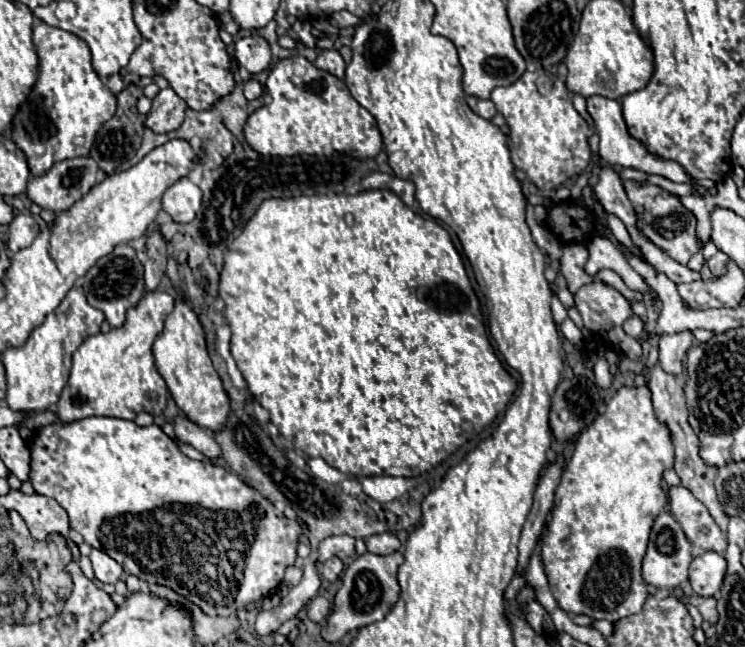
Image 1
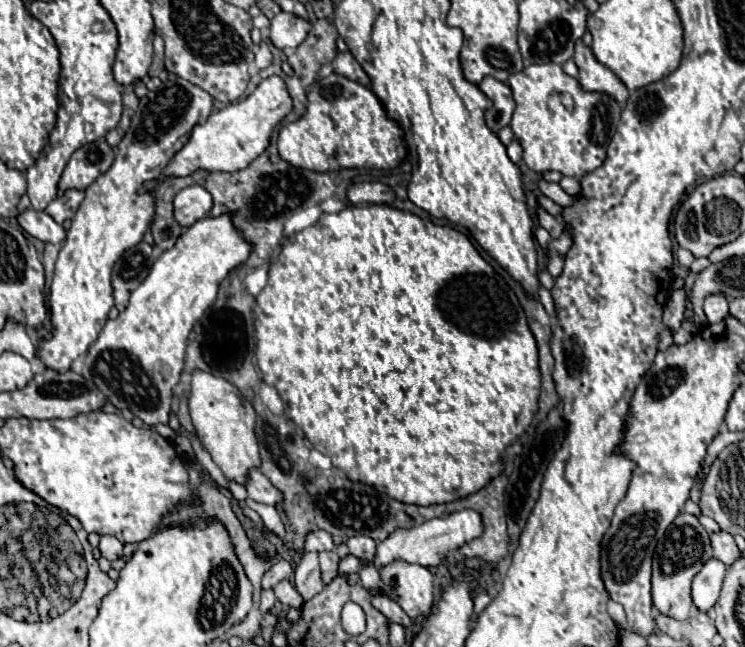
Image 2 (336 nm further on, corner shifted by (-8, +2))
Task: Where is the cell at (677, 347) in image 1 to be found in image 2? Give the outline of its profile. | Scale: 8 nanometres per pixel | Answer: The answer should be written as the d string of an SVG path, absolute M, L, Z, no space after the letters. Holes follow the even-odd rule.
M713 294L713 296L705 298L703 310L707 314L707 322L715 324L715 322L721 322L729 314L729 302L721 294Z

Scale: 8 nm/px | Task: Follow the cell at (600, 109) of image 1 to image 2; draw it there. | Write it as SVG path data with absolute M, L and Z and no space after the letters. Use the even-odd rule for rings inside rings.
M577 40L577 44L575 44L573 60L579 68L579 82L585 90L605 92L605 94L613 96L617 102L625 104L625 100L629 96L625 84L609 68L605 68L605 64L601 64L593 56L591 48L585 46L581 40Z

